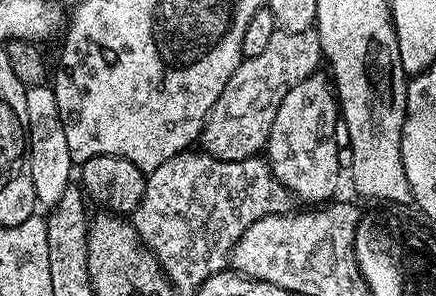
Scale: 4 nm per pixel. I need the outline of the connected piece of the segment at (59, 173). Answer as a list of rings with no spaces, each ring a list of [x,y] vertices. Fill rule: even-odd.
[[[50,85],[28,86],[25,109],[29,115],[27,153],[31,160],[35,201],[40,207],[52,208],[58,204],[67,186],[73,182],[73,163],[69,156],[69,144],[65,141],[65,124],[61,124],[61,112],[57,112],[57,96],[54,89]]]

